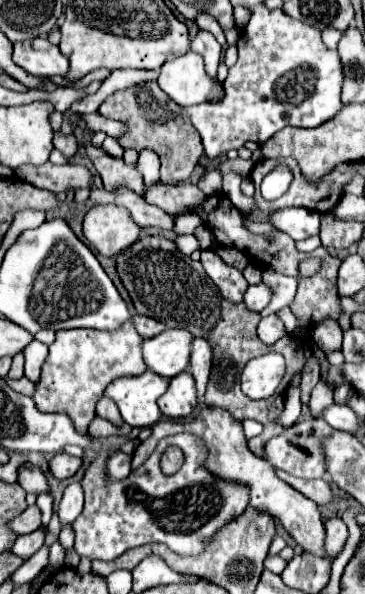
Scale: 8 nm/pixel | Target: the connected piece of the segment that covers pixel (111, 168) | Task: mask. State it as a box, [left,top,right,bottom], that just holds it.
[84,141,144,193]

